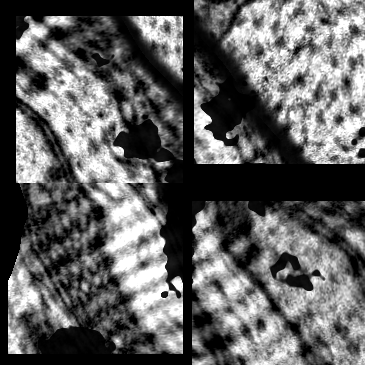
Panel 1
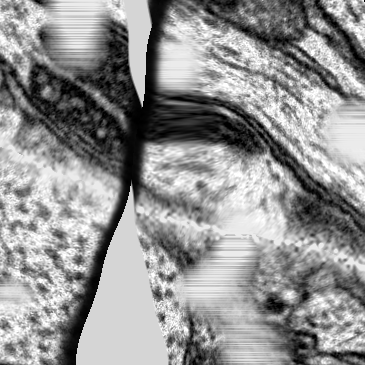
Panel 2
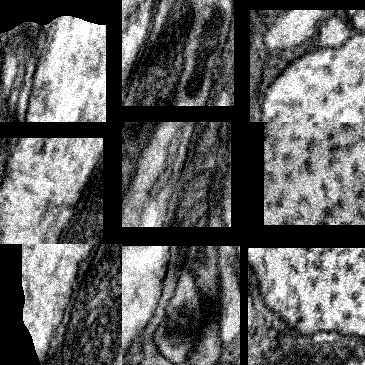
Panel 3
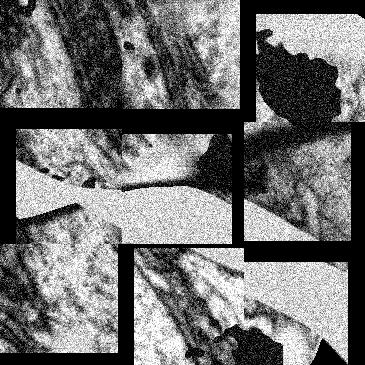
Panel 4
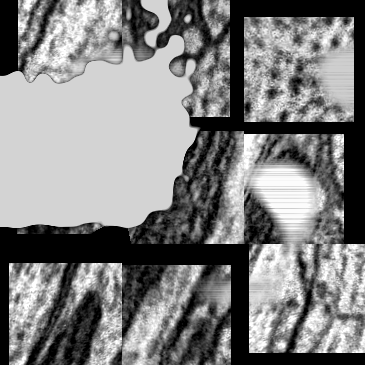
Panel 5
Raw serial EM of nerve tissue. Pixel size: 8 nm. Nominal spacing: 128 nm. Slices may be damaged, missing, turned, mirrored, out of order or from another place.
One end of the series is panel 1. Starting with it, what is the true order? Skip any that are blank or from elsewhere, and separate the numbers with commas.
1, 5, 3, 2, 4

